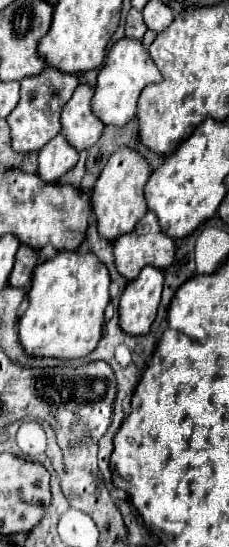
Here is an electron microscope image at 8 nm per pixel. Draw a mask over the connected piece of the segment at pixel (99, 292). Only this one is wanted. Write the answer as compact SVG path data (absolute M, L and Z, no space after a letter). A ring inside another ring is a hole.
M60 251L54 259L40 263L32 273L32 285L28 291L28 309L18 321L18 341L30 357L56 357L56 359L82 359L92 353L102 337L102 315L110 301L110 275L96 255Z

